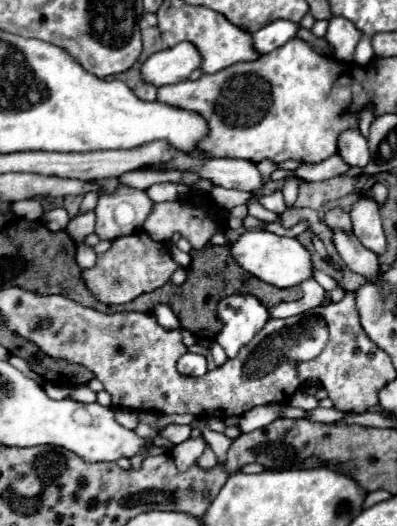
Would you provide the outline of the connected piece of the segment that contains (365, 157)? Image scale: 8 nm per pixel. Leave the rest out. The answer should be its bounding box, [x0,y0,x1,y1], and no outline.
[338,130,370,168]

